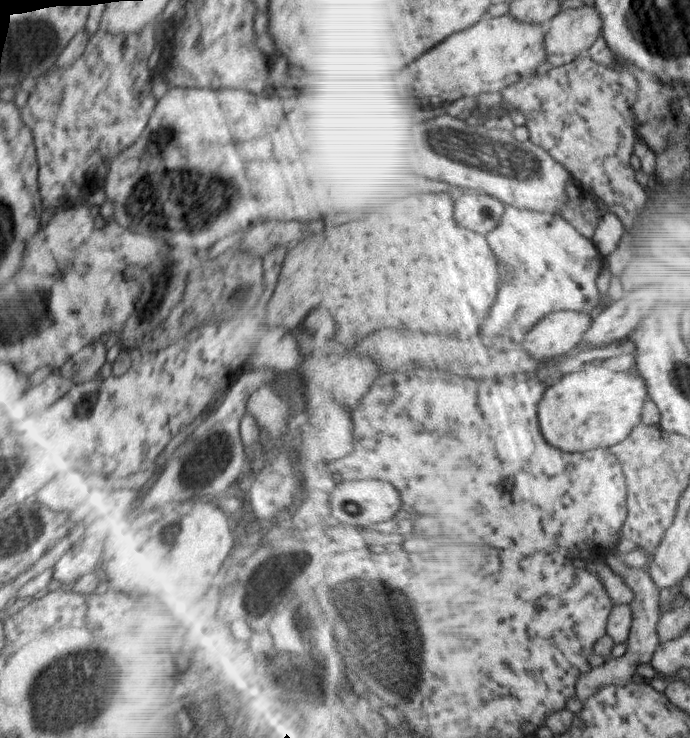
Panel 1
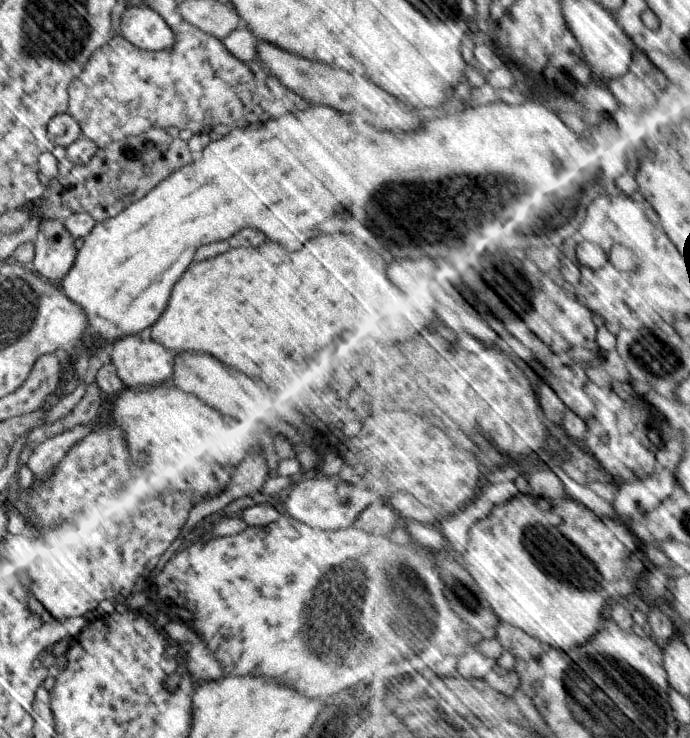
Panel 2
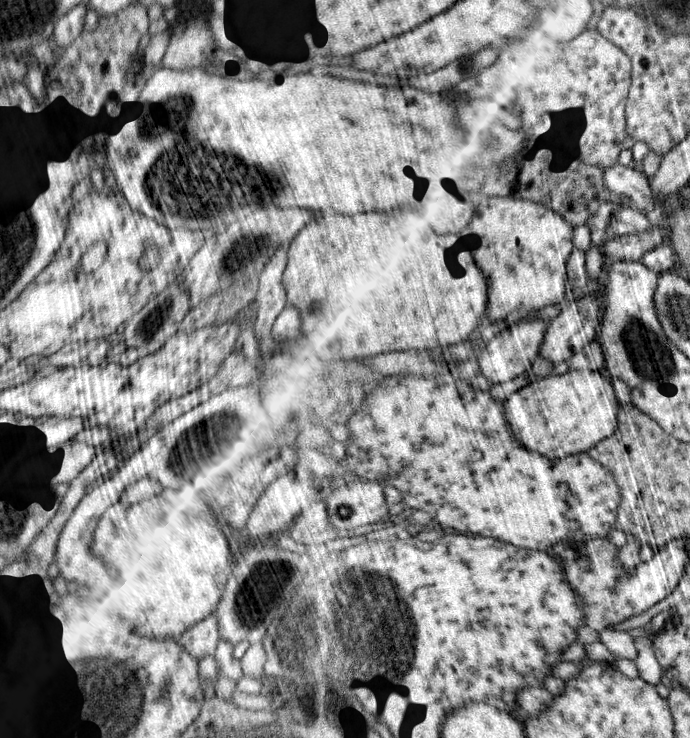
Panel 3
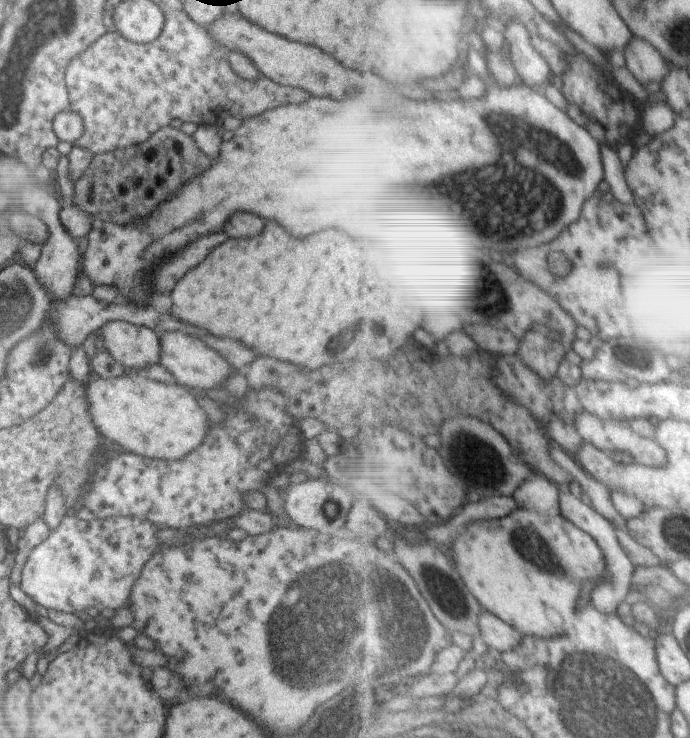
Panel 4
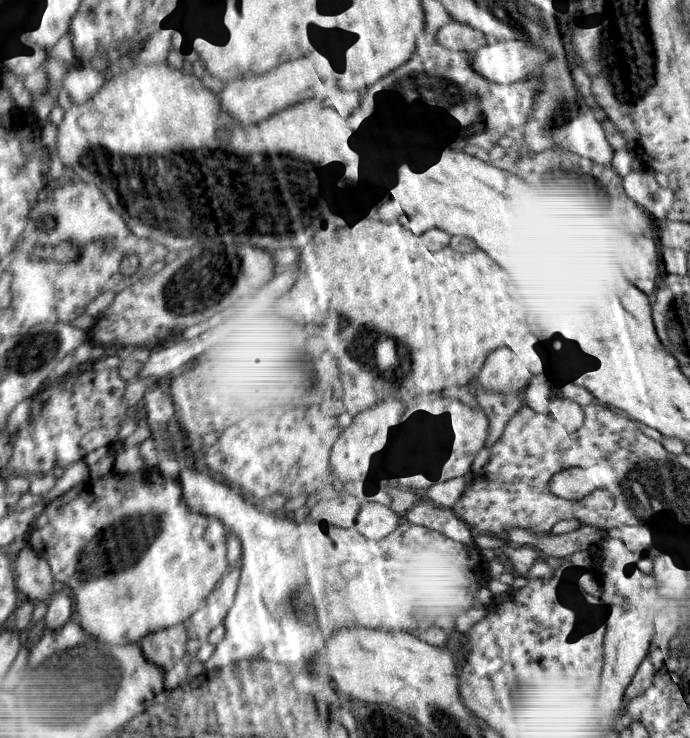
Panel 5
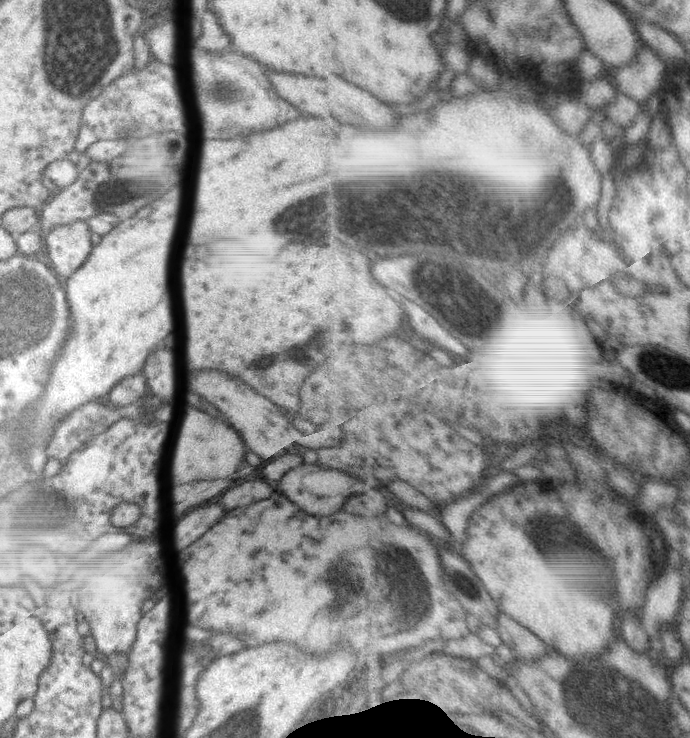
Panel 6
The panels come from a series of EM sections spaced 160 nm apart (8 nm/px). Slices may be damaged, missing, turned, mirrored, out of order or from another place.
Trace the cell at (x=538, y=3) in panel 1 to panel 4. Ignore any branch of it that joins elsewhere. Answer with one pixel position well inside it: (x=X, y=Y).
(x=202, y=9)

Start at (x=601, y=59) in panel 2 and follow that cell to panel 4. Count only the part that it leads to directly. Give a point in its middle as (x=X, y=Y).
(x=588, y=10)

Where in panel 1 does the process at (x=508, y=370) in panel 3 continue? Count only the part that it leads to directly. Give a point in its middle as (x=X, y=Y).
(x=560, y=333)

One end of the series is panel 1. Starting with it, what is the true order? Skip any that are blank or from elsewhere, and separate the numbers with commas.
1, 3, 4, 2, 6, 5

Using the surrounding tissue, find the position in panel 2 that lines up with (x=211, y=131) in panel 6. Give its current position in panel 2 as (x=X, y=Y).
(x=251, y=125)

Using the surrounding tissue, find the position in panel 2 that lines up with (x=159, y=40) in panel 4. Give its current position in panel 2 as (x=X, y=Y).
(x=150, y=46)

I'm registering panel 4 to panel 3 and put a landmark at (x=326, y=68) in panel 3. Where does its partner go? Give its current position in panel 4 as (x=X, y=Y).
(x=360, y=83)

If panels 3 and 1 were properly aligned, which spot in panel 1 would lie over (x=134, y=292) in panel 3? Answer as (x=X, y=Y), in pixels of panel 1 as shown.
(x=119, y=302)

